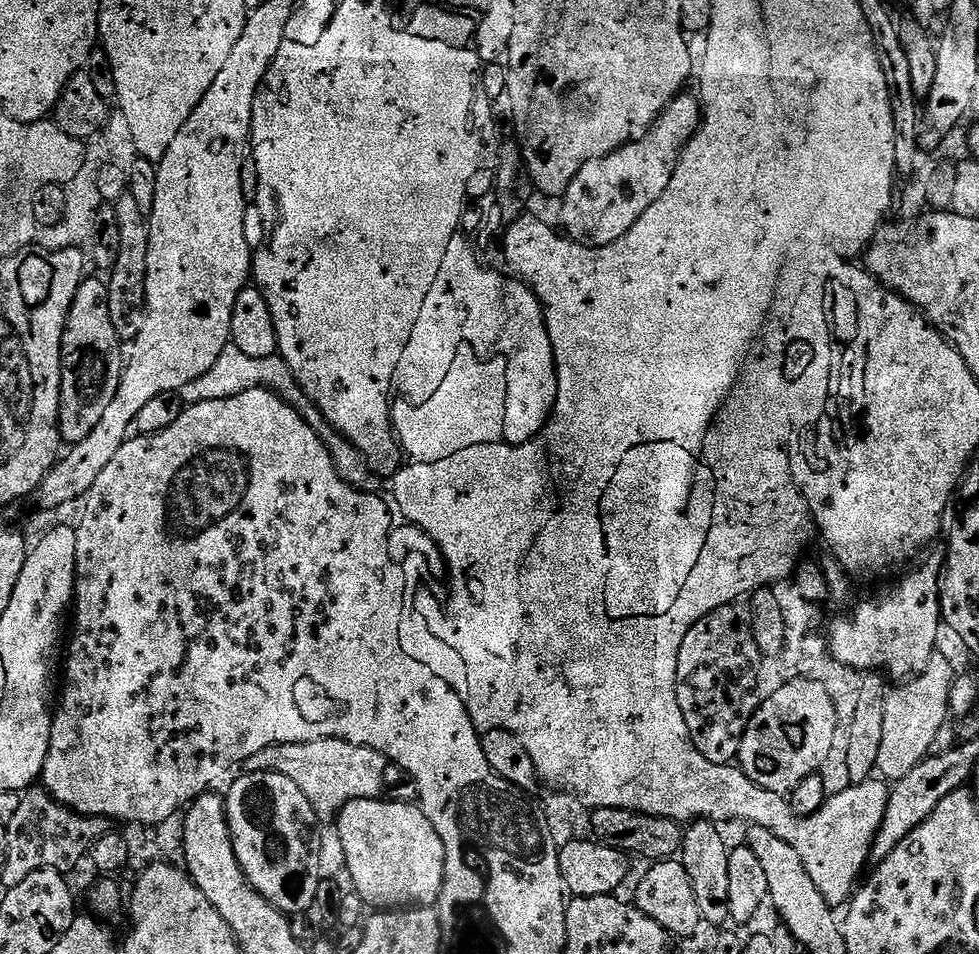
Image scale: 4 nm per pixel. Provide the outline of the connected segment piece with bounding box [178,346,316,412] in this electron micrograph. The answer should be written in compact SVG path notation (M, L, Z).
M231 346L224 348L222 354L218 354L218 362L214 362L214 366L210 366L210 370L202 374L202 378L194 378L194 382L180 389L178 395L185 405L189 405L222 398L234 398L251 388L267 388L268 391L277 393L297 412L308 412L308 408L316 408L311 398L296 385L292 372L284 365L279 355L270 358L250 358L242 354L242 350Z

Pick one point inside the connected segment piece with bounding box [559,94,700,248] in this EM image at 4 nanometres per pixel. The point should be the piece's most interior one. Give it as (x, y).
(606, 197)

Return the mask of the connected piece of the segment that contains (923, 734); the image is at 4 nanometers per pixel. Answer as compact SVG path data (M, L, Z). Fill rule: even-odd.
M933 658L924 671L915 678L896 686L883 697L882 746L878 746L876 772L885 781L895 782L914 770L933 751L932 743L944 728L944 718L949 717L948 695L952 689L954 671L944 660Z

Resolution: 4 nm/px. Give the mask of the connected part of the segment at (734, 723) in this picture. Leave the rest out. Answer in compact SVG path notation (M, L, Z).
M731 607L719 608L706 618L702 618L682 638L682 646L676 659L676 701L678 710L682 710L682 718L686 722L686 730L690 734L690 742L706 758L706 762L717 766L728 766L737 759L739 744L743 732L754 715L758 705L756 698L756 663L762 660L752 633L738 617L732 613Z

